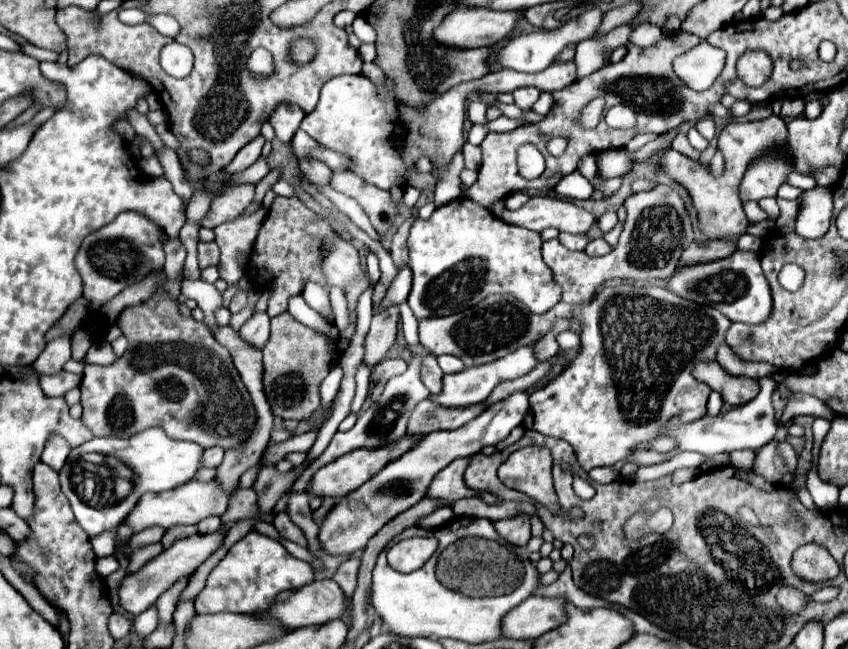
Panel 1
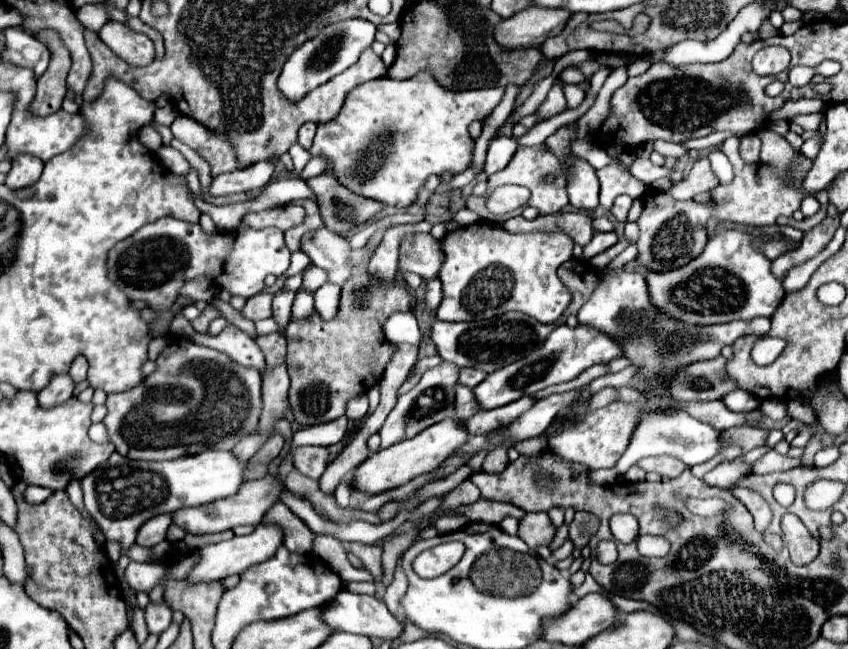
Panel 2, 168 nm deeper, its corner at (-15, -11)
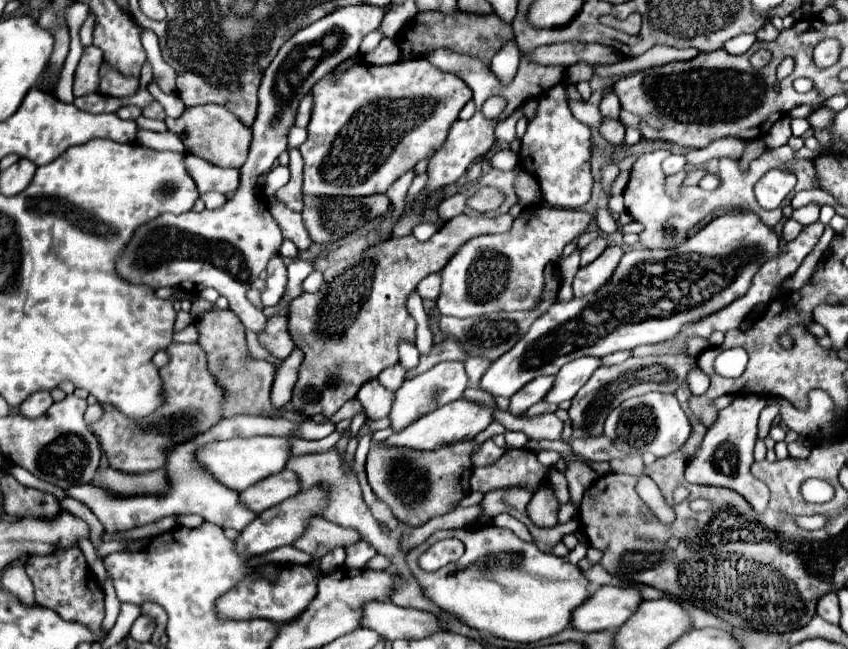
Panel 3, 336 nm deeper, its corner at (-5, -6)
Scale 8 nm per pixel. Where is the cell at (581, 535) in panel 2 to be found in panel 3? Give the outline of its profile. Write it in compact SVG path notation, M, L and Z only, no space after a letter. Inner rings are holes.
M571 462L567 466L567 482L569 482L569 492L571 492L571 502L579 504L585 490L599 478L599 474L595 474L587 464L581 462Z

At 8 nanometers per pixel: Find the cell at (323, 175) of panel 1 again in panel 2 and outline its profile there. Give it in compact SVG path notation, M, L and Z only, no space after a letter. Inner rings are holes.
M331 173L317 175L309 179L307 185L317 195L317 203L319 203L325 227L335 233L349 231L355 225L369 221L385 207L379 201L353 193L351 189L341 185Z

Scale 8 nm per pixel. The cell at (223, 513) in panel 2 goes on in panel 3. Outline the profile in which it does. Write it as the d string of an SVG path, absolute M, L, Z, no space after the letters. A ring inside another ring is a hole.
M293 470L279 472L277 476L269 476L261 480L261 484L253 484L253 488L247 488L241 492L241 500L249 504L249 508L257 514L261 514L265 508L277 506L287 498L293 498L301 490L299 476Z

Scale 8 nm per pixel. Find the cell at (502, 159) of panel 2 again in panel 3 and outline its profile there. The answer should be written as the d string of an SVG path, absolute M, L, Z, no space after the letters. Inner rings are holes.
M501 150L491 158L491 164L499 170L513 170L517 166L517 154L511 150Z

